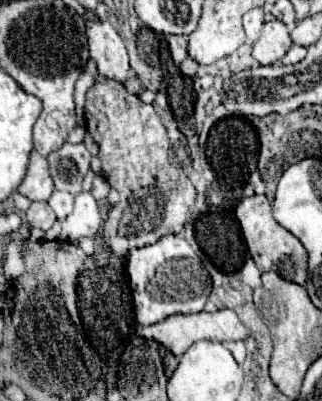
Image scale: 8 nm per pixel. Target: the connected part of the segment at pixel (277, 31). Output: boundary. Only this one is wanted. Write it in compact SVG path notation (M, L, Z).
M269 19L263 25L263 33L259 41L253 45L253 57L261 65L273 65L283 59L283 55L289 51L291 45L293 41L287 31L287 25L281 23L279 19Z

